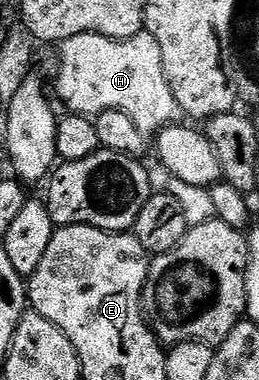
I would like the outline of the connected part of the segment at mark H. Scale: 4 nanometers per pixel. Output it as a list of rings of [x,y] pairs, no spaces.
[[[147,31],[128,40],[105,38],[101,34],[77,34],[58,45],[59,73],[55,76],[55,92],[64,104],[68,113],[94,118],[105,110],[121,110],[121,114],[129,114],[133,118],[133,126],[141,130],[143,135],[154,137],[163,128],[170,128],[180,119],[177,98],[173,98],[173,90],[169,90],[169,82],[165,78],[165,66],[161,62],[161,46]]]

